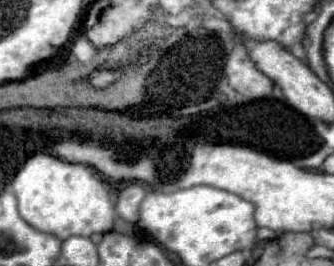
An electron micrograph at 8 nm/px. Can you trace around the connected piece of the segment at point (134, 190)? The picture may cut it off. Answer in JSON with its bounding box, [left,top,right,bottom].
[117,184,145,222]

